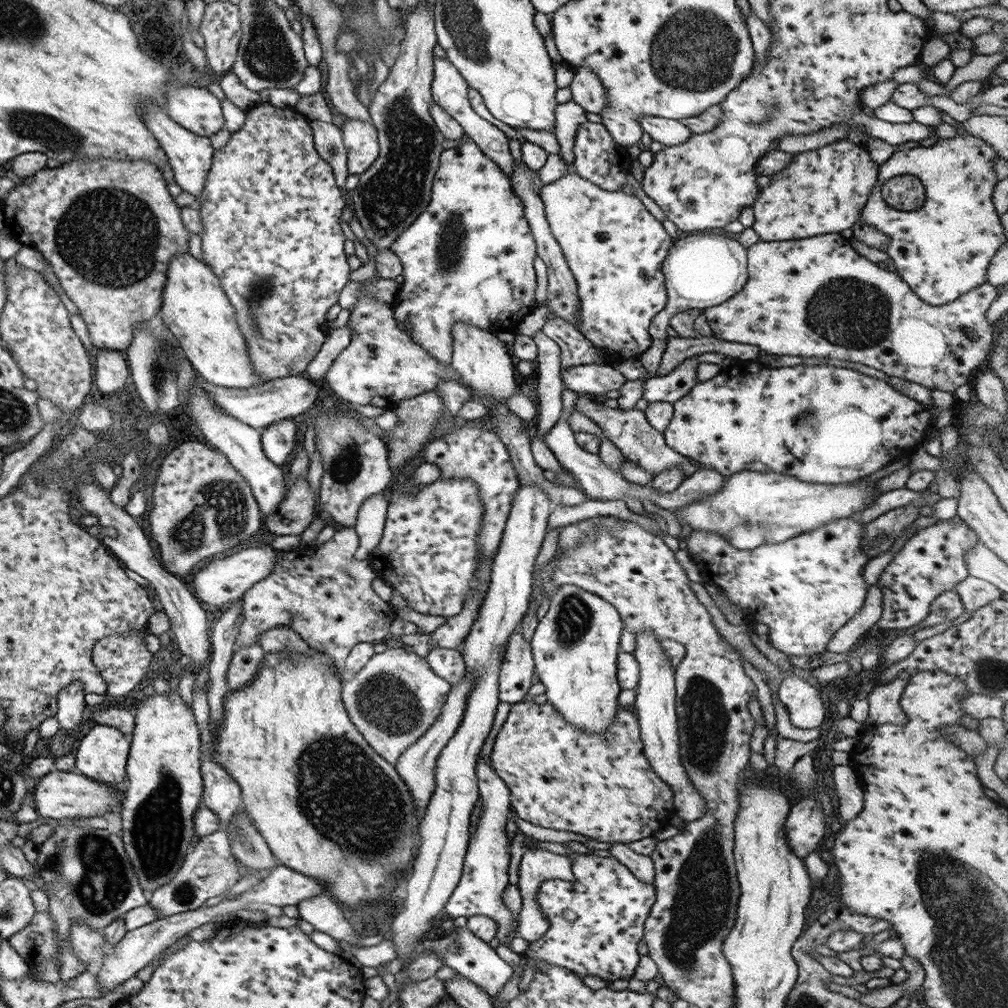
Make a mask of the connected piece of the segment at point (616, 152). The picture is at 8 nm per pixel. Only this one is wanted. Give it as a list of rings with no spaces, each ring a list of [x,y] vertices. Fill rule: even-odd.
[[[588,122],[577,126],[573,141],[573,173],[592,182],[603,191],[620,191],[621,186],[626,184],[625,174],[628,174],[631,162],[626,147],[613,141],[609,132],[601,124]]]

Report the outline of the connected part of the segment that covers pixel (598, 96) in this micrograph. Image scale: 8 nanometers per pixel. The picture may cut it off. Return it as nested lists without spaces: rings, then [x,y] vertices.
[[[587,67],[572,70],[573,78],[568,85],[570,101],[575,102],[585,113],[601,115],[608,106],[608,98],[604,96],[603,85]]]

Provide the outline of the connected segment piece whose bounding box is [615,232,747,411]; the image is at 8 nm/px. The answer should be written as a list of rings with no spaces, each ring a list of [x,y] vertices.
[[[710,232],[691,233],[686,238],[674,241],[667,255],[663,259],[661,270],[663,273],[666,303],[665,306],[651,318],[649,336],[651,346],[638,357],[645,369],[645,376],[637,380],[625,381],[619,388],[616,406],[629,411],[635,408],[635,402],[641,398],[641,390],[645,381],[656,376],[656,370],[665,348],[667,326],[673,314],[687,309],[704,309],[731,298],[747,280],[746,249],[735,240],[725,238]]]

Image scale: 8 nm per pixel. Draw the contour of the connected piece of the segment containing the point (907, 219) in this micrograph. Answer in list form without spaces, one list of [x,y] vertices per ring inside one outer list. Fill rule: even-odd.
[[[970,135],[958,136],[946,140],[938,140],[933,144],[920,144],[917,147],[894,150],[891,157],[878,166],[877,184],[871,188],[867,201],[861,208],[859,220],[867,226],[877,230],[887,239],[885,254],[893,262],[895,274],[901,277],[903,282],[925,304],[939,306],[949,304],[964,292],[987,282],[987,265],[991,257],[997,252],[1001,244],[1005,242],[1004,231],[995,212],[992,201],[992,192],[997,178],[991,168],[991,161],[997,157],[987,146],[987,142],[975,139]],[[911,175],[919,179],[924,189],[924,201],[918,209],[911,212],[903,212],[889,206],[881,196],[881,183],[892,176]]]

